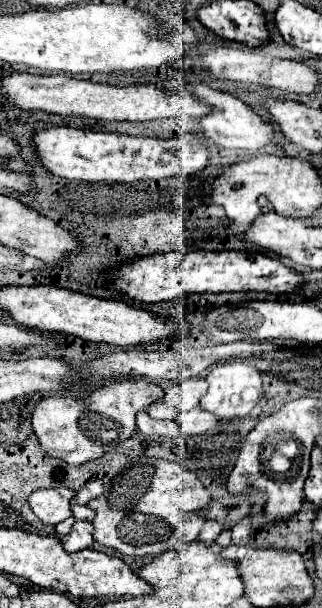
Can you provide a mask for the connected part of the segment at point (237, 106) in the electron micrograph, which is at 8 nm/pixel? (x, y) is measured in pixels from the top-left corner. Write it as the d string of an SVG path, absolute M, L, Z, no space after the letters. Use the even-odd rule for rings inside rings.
M194 84L192 86L194 94L202 100L208 102L210 106L214 106L214 112L200 118L200 128L204 132L206 138L210 138L214 144L222 146L222 148L242 148L242 150L260 150L266 144L272 142L274 138L274 124L264 120L262 116L258 116L248 104L244 104L242 100L238 100L236 96L212 90L204 84Z

